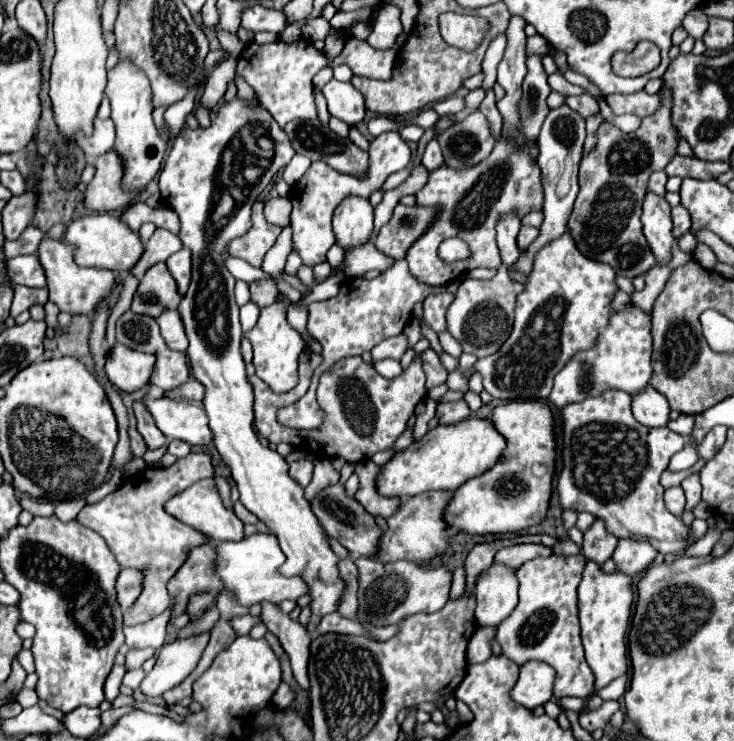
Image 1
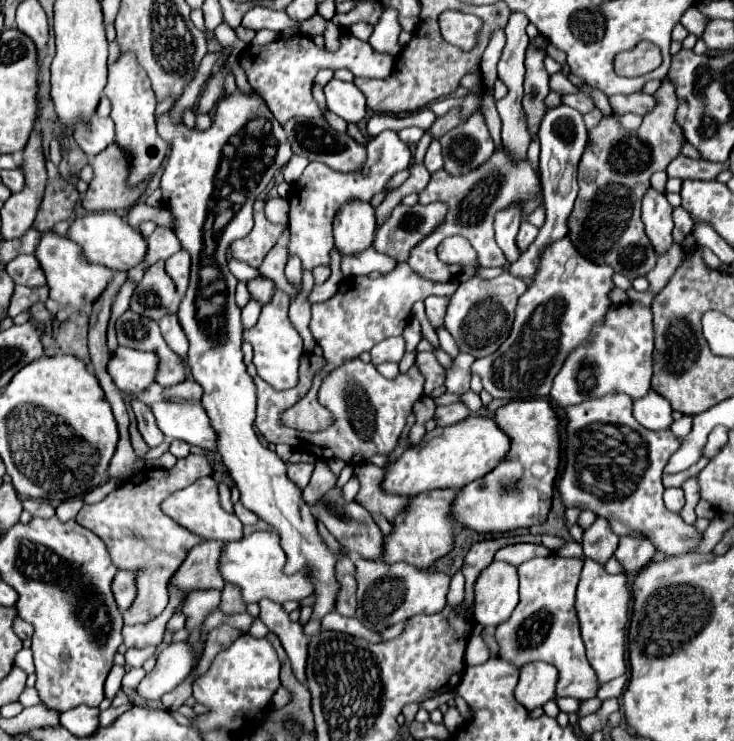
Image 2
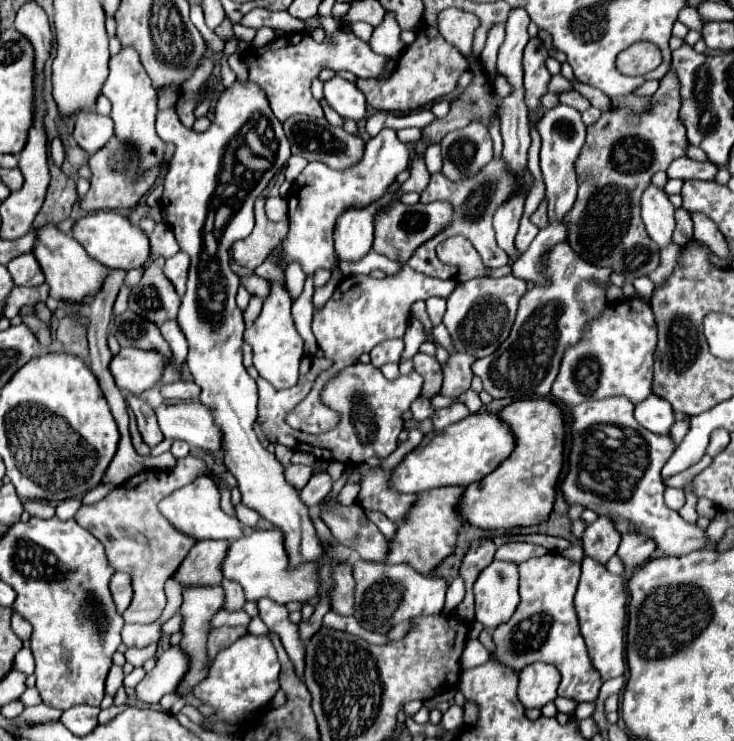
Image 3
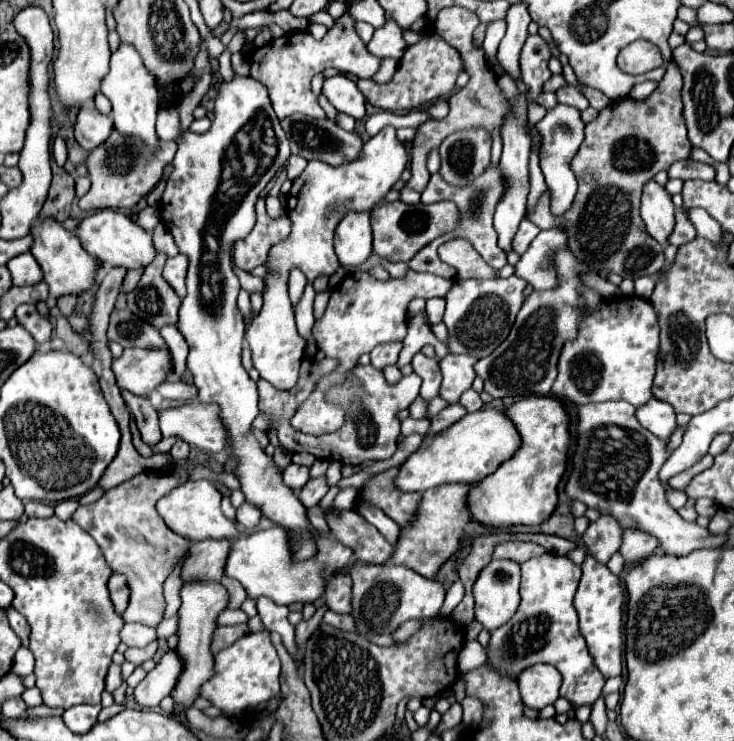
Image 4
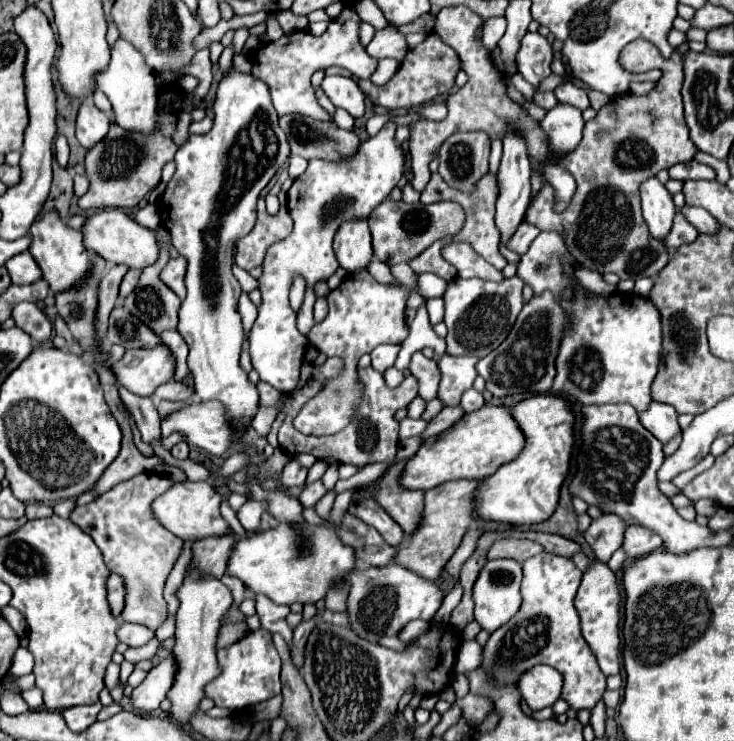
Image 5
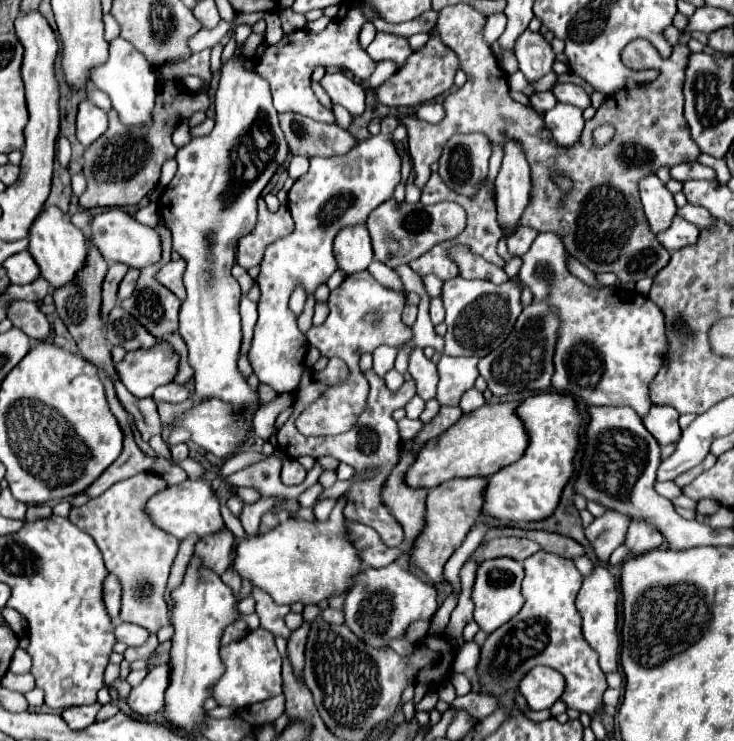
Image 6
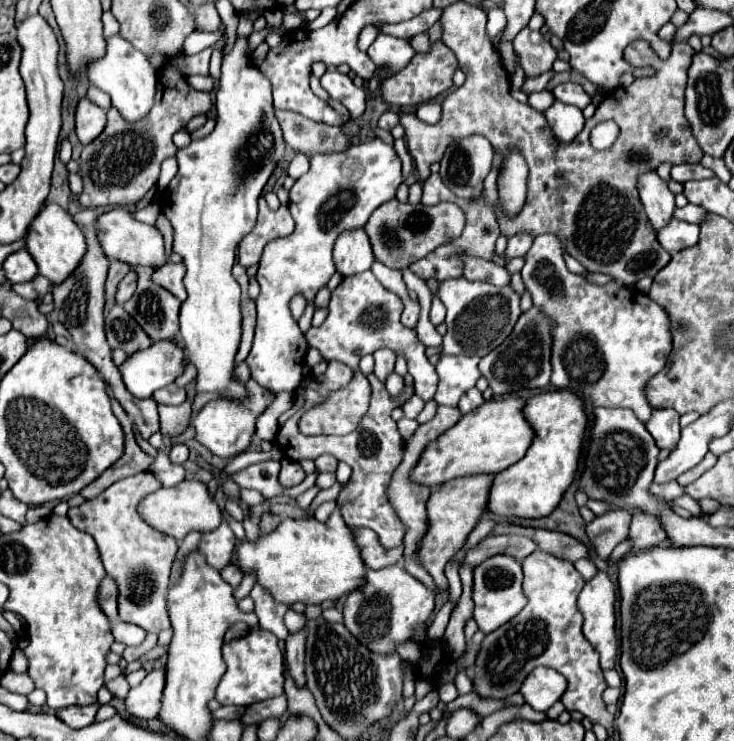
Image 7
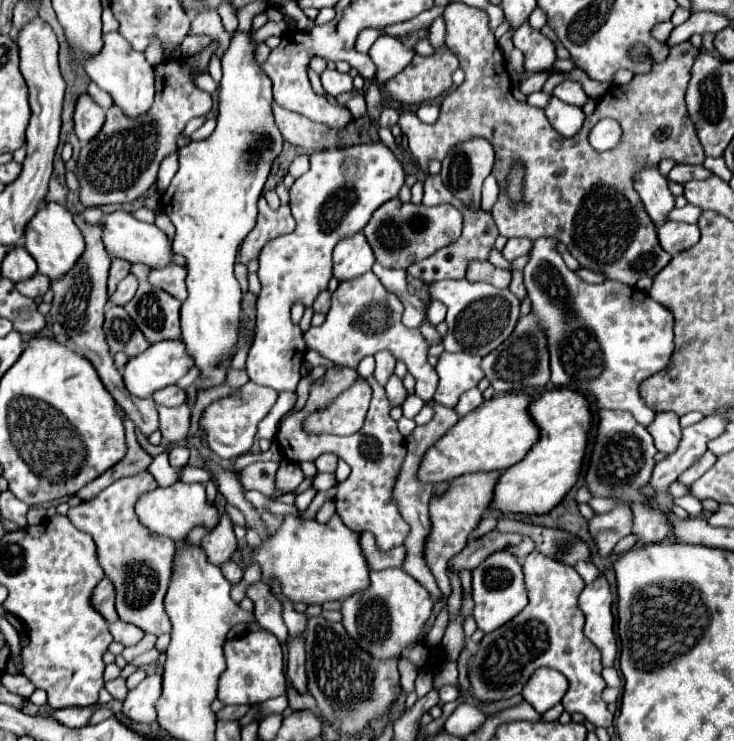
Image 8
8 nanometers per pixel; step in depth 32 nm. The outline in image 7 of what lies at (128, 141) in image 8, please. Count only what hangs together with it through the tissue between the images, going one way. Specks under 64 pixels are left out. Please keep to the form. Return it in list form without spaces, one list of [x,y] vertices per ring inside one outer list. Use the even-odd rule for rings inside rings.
[[[168,68],[158,80],[156,102],[148,120],[140,120],[136,124],[124,124],[116,108],[108,110],[106,130],[96,138],[96,142],[84,146],[80,158],[80,176],[84,178],[84,190],[80,194],[82,208],[98,208],[98,206],[126,206],[136,204],[144,198],[144,194],[156,186],[160,164],[166,158],[176,156],[178,148],[172,144],[174,132],[186,126],[186,122],[196,114],[206,114],[212,106],[210,94],[196,92],[188,88],[186,80]]]

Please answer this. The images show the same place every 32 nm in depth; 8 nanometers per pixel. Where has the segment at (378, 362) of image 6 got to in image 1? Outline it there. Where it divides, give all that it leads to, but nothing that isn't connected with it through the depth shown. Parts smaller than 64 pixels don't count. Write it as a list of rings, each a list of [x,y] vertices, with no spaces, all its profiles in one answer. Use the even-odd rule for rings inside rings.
[[[398,334],[398,336],[392,336],[388,340],[382,340],[374,350],[372,350],[372,358],[374,362],[376,360],[382,360],[382,358],[394,358],[394,360],[400,360],[402,354],[408,350],[408,338],[406,334]]]

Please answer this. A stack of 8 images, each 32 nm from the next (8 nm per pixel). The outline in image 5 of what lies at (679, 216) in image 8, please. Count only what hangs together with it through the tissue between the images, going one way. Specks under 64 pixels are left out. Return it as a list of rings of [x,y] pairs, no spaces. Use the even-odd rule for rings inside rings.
[[[684,206],[682,208],[682,214],[698,228],[698,232],[700,234],[708,234],[708,236],[714,236],[716,232],[718,232],[718,222],[706,212],[706,210],[702,210],[702,208],[688,208],[688,206]]]

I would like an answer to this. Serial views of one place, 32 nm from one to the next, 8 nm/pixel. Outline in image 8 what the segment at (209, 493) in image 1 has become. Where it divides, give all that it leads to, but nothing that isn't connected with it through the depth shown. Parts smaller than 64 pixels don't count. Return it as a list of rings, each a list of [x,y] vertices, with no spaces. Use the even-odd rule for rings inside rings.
[[[176,482],[174,486],[156,488],[148,494],[144,494],[136,504],[136,514],[140,516],[142,524],[148,526],[152,532],[168,536],[176,542],[184,540],[184,536],[196,526],[204,526],[204,528],[212,530],[220,522],[220,514],[216,510],[216,504],[208,502],[206,488],[204,488],[204,484],[198,484],[198,482],[194,482],[194,484]]]

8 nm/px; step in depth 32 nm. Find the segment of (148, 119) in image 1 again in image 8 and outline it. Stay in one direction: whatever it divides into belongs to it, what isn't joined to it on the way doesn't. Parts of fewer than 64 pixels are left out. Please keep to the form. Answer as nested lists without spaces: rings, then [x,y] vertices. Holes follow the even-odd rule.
[[[118,32],[104,34],[104,48],[100,56],[86,56],[82,60],[86,74],[94,84],[98,84],[102,90],[106,90],[114,104],[128,116],[138,118],[148,112],[154,100],[154,68],[148,64],[146,56],[142,52],[136,52],[128,40],[124,40]]]

